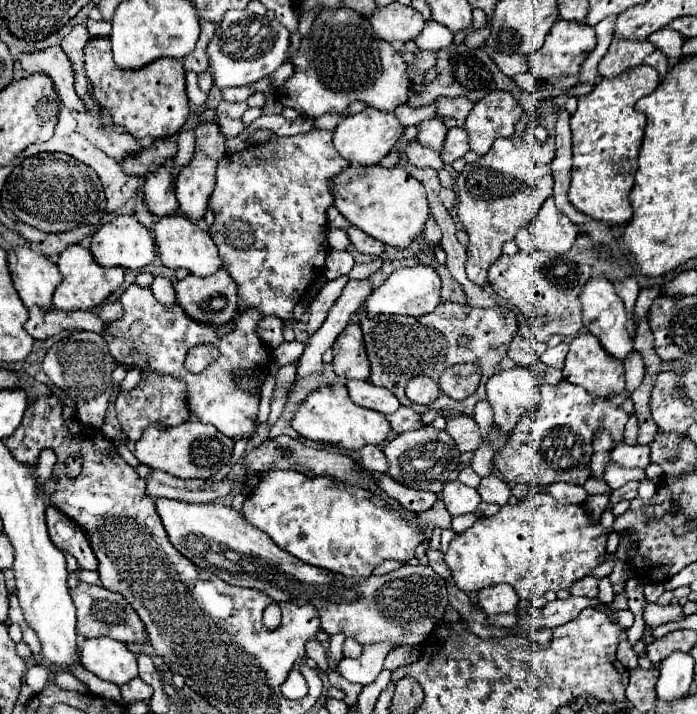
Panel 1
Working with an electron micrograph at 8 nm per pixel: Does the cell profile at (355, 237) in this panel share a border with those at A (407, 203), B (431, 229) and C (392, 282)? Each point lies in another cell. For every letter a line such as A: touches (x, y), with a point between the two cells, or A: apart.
A: touches (367, 234)
B: apart
C: apart

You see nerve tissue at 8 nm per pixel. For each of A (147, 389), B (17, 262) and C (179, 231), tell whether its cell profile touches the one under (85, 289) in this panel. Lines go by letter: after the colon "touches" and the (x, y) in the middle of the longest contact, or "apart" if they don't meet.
A: apart
B: touches (58, 285)
C: apart

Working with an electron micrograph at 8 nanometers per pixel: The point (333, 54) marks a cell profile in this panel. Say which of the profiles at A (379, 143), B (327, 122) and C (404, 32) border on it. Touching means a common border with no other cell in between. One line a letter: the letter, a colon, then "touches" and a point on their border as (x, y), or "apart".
A: touches (380, 109)
B: touches (327, 112)
C: touches (379, 36)

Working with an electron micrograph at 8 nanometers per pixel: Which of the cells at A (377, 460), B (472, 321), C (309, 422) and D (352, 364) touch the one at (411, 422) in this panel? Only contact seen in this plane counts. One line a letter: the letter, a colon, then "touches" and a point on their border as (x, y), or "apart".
A: apart
B: touches (411, 409)
C: touches (388, 422)
D: apart

